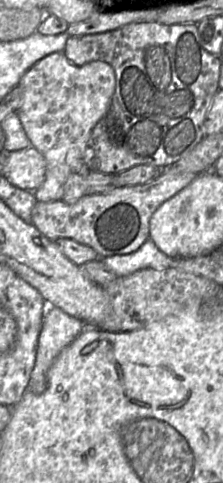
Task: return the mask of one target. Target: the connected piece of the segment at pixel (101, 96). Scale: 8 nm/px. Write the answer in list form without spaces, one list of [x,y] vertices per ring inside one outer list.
[[[61,51],[51,53],[35,63],[18,85],[22,100],[17,116],[31,145],[46,161],[45,179],[34,194],[40,202],[62,200],[63,185],[69,174],[82,167],[85,171],[84,150],[92,129],[109,108],[115,87],[114,71],[103,61],[76,66]]]

